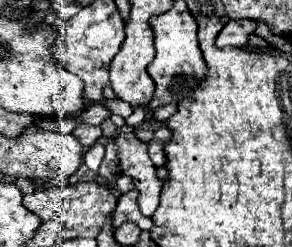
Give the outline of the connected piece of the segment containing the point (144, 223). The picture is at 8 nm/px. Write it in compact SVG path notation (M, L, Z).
M130 190L118 198L118 204L114 208L114 214L118 214L118 218L112 218L112 228L120 228L124 222L136 222L136 226L140 226L140 230L152 228L152 220L142 216L142 212L138 210L136 198L138 198L136 190Z

